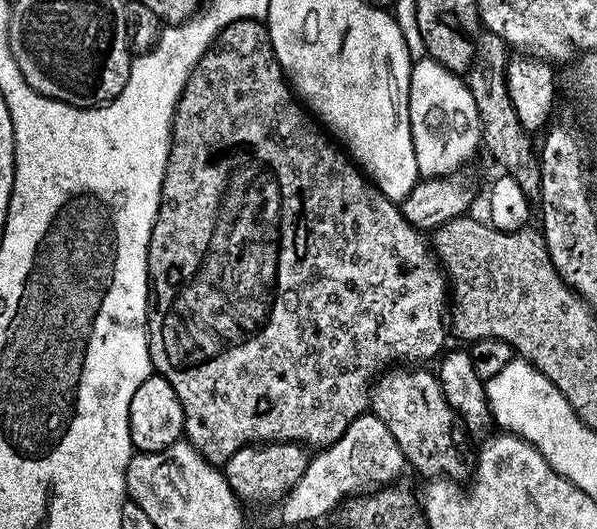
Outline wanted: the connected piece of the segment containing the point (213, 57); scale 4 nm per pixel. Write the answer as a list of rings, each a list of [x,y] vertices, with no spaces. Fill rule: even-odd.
[[[239,19],[231,23],[226,29],[222,29],[220,36],[208,46],[206,53],[198,61],[198,65],[194,65],[194,69],[182,89],[180,100],[176,106],[176,112],[172,118],[172,144],[168,150],[166,173],[162,181],[160,208],[156,214],[154,229],[150,233],[150,245],[148,246],[148,281],[150,284],[150,298],[148,300],[148,352],[152,358],[152,370],[155,374],[161,375],[166,381],[170,381],[174,393],[178,393],[178,401],[184,410],[183,438],[208,463],[217,465],[223,465],[230,457],[234,457],[234,453],[238,453],[238,449],[249,445],[259,445],[262,443],[302,443],[309,449],[329,447],[334,441],[338,441],[338,437],[342,437],[342,433],[346,433],[348,426],[357,417],[369,410],[370,384],[373,382],[374,376],[377,373],[383,372],[389,365],[403,364],[400,363],[403,359],[409,359],[412,362],[409,364],[412,365],[419,364],[416,363],[419,359],[434,358],[433,360],[435,360],[445,350],[444,342],[450,339],[450,327],[446,322],[446,312],[450,307],[450,283],[446,278],[444,268],[440,266],[440,261],[436,258],[429,240],[426,238],[425,232],[409,223],[406,217],[403,216],[401,208],[397,204],[390,202],[372,184],[368,176],[352,162],[351,158],[321,130],[317,120],[309,114],[303,102],[294,94],[292,85],[288,82],[288,77],[284,74],[283,69],[280,68],[280,62],[274,53],[274,45],[270,41],[270,33],[268,32],[267,26],[258,19]]]

